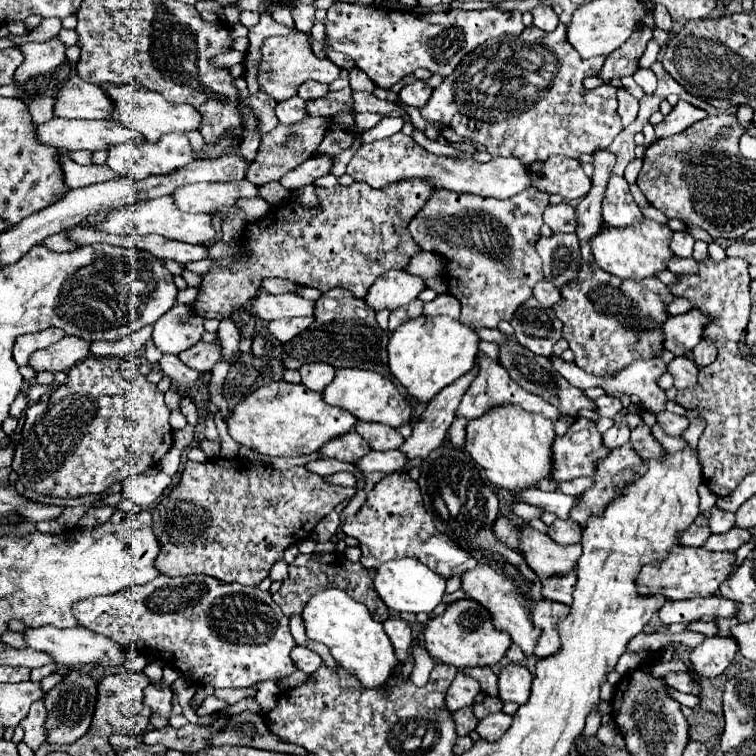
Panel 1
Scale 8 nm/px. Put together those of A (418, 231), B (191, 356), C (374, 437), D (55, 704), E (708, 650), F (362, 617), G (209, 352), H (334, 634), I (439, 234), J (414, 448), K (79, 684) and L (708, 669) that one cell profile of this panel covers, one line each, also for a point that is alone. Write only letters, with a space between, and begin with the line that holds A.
A I
B G
C
D K
E L
F H
J

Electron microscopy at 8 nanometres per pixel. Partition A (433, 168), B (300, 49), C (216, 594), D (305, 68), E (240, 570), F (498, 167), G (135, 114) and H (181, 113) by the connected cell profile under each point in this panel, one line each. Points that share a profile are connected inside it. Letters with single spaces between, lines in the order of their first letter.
A F
B D
C
E
G H

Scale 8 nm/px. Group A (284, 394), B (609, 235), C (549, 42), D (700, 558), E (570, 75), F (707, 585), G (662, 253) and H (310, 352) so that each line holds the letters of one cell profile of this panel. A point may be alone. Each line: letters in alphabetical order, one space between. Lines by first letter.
A
B G
C E
D F
H

